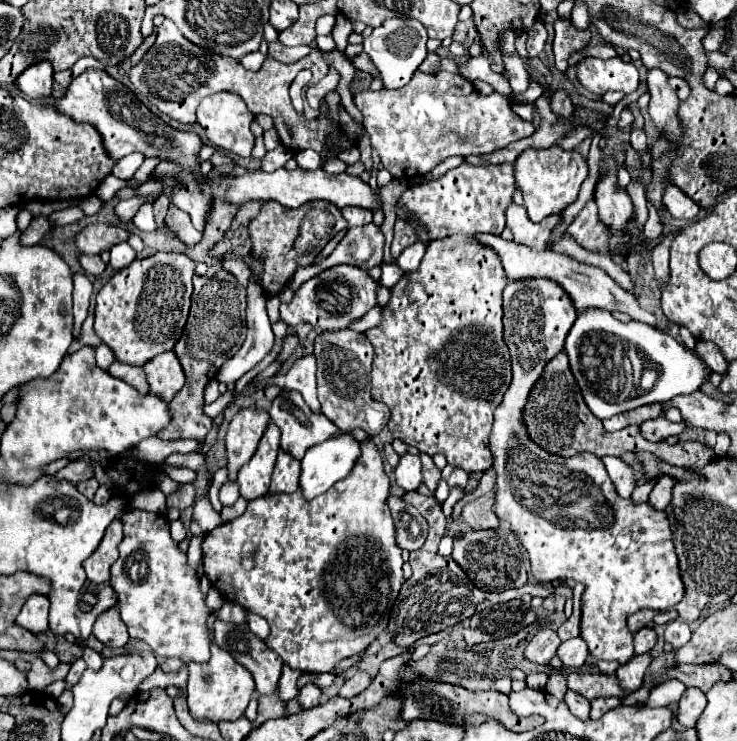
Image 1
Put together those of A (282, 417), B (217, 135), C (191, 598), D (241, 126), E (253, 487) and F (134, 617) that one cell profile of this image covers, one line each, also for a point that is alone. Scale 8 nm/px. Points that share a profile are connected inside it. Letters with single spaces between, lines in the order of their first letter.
A
B D
C F
E

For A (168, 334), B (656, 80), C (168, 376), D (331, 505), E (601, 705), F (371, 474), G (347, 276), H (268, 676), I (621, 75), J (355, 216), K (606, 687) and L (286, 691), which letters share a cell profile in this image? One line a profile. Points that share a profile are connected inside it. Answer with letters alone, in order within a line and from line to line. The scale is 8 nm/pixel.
A
B
C
D F
E
G
H
I
J
K
L

